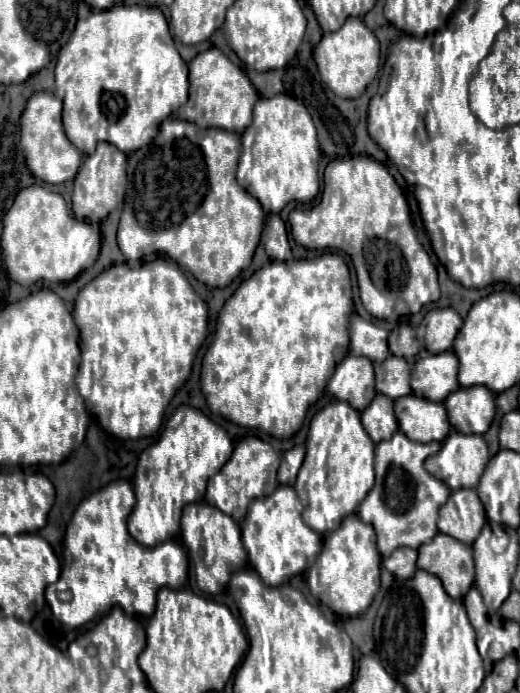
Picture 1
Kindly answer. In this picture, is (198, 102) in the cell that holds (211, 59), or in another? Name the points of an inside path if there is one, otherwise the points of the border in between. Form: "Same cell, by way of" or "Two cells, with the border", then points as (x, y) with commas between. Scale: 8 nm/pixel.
Same cell, by way of (193, 79)

